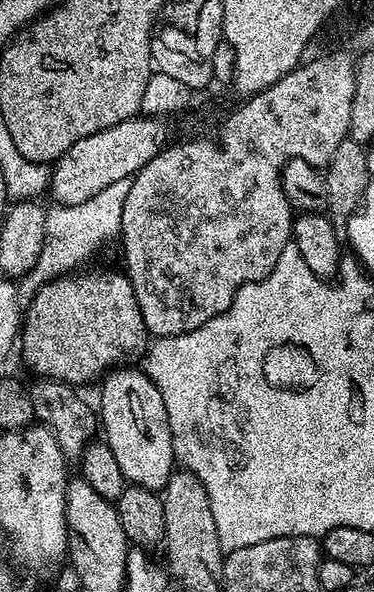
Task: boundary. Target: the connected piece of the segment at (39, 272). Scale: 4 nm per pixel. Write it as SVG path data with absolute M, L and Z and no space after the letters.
M98 197L91 201L83 201L79 205L53 205L46 210L47 237L43 241L43 253L39 253L39 261L35 261L35 269L27 273L17 283L17 298L21 301L32 299L34 293L51 280L61 275L76 272L84 259L89 259L109 238L116 236L121 230L123 217L123 198Z

